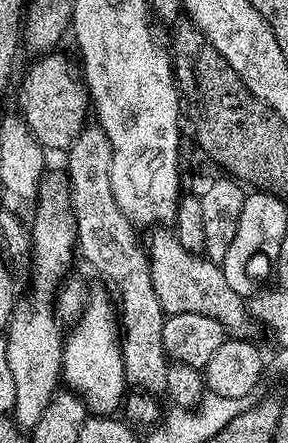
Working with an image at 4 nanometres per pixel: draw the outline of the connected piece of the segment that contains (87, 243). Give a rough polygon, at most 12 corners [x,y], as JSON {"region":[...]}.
{"region":[[112,144],[65,151],[77,253],[116,295],[126,381],[165,395],[168,315],[112,196]]}

